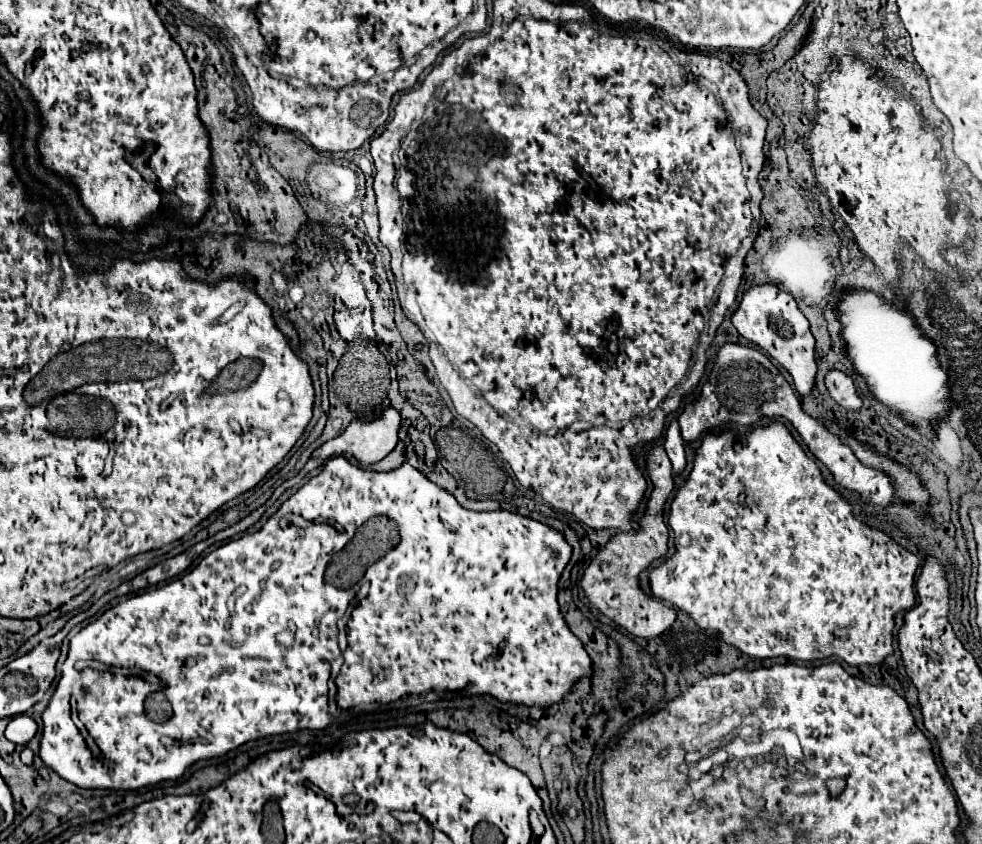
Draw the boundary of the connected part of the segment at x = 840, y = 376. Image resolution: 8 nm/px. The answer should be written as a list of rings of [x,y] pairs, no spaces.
[[[830,370],[824,380],[826,380],[826,388],[828,388],[830,396],[840,406],[844,406],[846,410],[858,410],[862,406],[862,400],[856,394],[856,388],[854,388],[854,382],[850,376],[846,376],[840,370]]]

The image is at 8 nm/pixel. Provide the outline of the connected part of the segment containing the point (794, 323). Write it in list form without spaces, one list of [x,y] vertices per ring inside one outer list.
[[[772,284],[750,288],[744,294],[738,310],[734,312],[732,324],[736,326],[740,336],[762,348],[768,356],[778,360],[790,372],[790,376],[794,378],[796,392],[800,396],[812,394],[816,370],[818,370],[814,356],[814,336],[810,332],[810,324],[806,316],[800,312],[796,300],[790,294],[778,290]]]

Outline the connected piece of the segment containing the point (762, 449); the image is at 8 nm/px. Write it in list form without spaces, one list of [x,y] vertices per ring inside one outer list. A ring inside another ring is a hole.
[[[772,422],[768,428],[754,428],[752,432],[744,434],[740,442],[738,436],[732,432],[708,434],[696,452],[694,468],[688,476],[688,482],[680,486],[670,506],[670,526],[674,530],[676,554],[668,558],[664,564],[660,564],[656,570],[652,570],[650,574],[652,594],[658,600],[670,602],[672,606],[690,614],[700,628],[722,632],[728,644],[736,646],[740,652],[754,658],[786,656],[796,660],[820,660],[828,656],[838,656],[852,666],[878,664],[888,654],[892,654],[894,614],[914,606],[914,574],[920,566],[920,558],[900,548],[882,530],[866,526],[858,514],[852,514],[852,506],[832,486],[824,482],[816,462],[804,454],[800,444],[794,440],[794,436],[782,422]]]

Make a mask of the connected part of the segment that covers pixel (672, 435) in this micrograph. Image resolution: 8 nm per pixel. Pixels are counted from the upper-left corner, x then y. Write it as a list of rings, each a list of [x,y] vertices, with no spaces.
[[[672,420],[668,430],[666,430],[666,442],[664,442],[664,450],[672,462],[672,468],[674,468],[674,474],[680,474],[686,466],[686,456],[684,456],[684,442],[682,442],[682,436],[680,436],[680,430],[678,430],[678,422]]]

